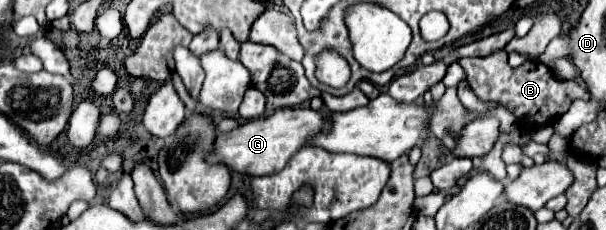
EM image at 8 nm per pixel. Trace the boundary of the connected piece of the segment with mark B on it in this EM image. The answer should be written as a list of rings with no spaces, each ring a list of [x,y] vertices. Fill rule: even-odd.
[[[499,50],[497,54],[489,54],[489,56],[479,56],[479,58],[461,58],[457,62],[463,66],[473,92],[481,100],[501,102],[523,122],[529,114],[543,114],[543,124],[547,124],[551,120],[549,104],[589,98],[589,92],[583,86],[579,86],[577,82],[571,82],[571,80],[557,80],[553,76],[553,72],[538,60],[529,60],[519,68],[511,68],[507,62],[505,50]]]

